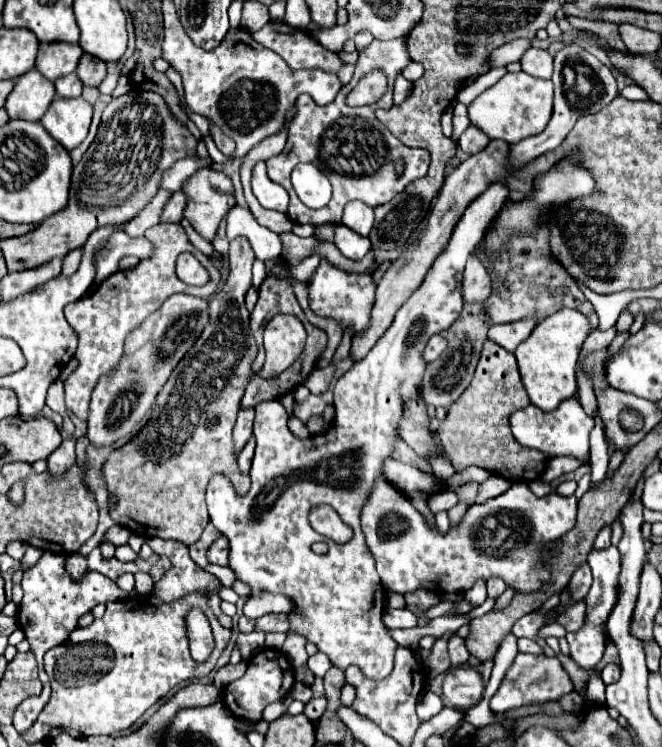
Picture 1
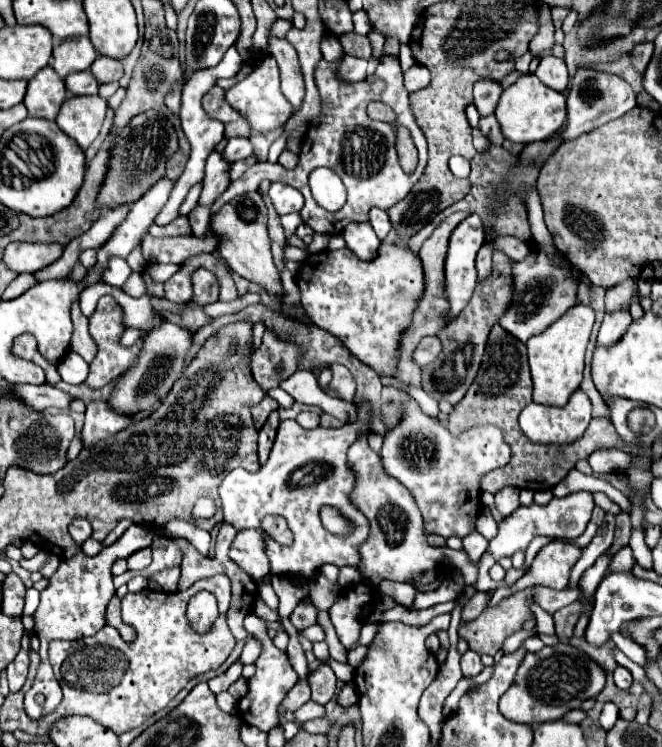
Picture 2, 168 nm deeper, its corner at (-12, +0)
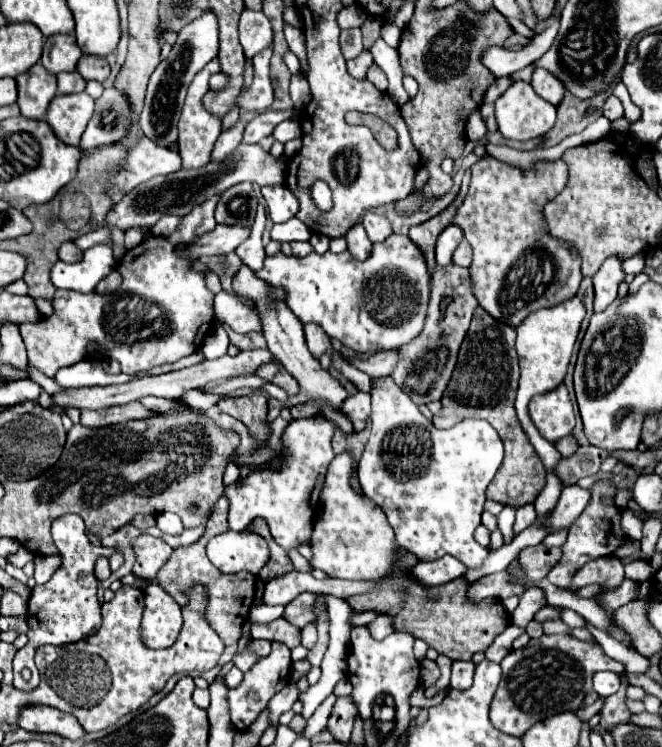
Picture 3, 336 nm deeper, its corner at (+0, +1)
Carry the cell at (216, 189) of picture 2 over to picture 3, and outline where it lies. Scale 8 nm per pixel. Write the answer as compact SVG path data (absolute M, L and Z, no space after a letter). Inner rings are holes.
M238 120L234 128L222 132L220 138L218 138L216 144L214 144L214 150L212 150L210 160L212 160L212 162L220 162L220 160L224 160L226 156L230 156L230 154L234 152L234 148L240 144L240 138L242 138L244 128L246 128L246 124L244 124L242 120Z

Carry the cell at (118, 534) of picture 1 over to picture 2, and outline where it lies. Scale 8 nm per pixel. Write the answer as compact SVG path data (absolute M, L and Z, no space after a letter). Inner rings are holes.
M74 519L70 523L70 531L74 531L72 537L74 537L76 543L80 543L78 545L80 551L74 557L64 559L60 563L58 571L50 577L48 589L44 589L40 593L40 607L38 607L38 611L34 615L34 619L36 619L34 633L40 639L40 649L38 649L40 665L38 665L32 689L26 691L26 701L24 701L26 713L30 717L42 717L44 713L50 713L62 699L60 685L58 685L56 677L52 675L52 669L50 669L50 663L48 663L48 643L52 639L74 641L74 639L82 639L82 637L98 633L106 625L106 607L108 607L108 601L114 597L114 585L112 585L112 573L110 573L114 561L116 559L126 559L132 553L152 545L150 529L146 529L142 525L132 525L114 545L104 547L96 557L88 557L82 551L82 543L92 535L90 523L86 519ZM78 531L82 535L78 535ZM40 695L44 697L44 703L38 703Z

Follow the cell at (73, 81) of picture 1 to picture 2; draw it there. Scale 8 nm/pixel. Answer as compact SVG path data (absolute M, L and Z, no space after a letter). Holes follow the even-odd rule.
M90 71L72 73L64 81L66 81L66 89L72 95L96 95L98 93L98 81L92 77Z

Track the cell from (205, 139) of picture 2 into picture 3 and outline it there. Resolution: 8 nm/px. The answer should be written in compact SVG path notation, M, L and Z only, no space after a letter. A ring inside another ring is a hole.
M208 62L196 76L194 80L190 82L188 86L188 96L186 96L186 102L184 102L184 108L182 108L182 114L180 114L180 122L178 122L178 146L180 146L180 158L182 158L182 168L184 170L192 170L192 168L202 168L204 164L210 162L210 152L212 152L212 146L216 142L216 138L220 136L222 132L222 122L220 118L212 116L210 112L204 110L202 106L202 96L208 92L208 80L212 74L216 74L220 68L216 62Z

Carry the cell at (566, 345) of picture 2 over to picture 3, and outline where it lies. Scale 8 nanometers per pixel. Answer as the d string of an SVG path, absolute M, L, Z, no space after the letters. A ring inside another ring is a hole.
M574 296L554 308L534 312L520 324L520 328L516 328L516 332L518 332L516 352L520 358L520 386L518 386L518 394L516 394L516 412L518 412L521 426L535 450L544 450L544 440L546 439L542 438L537 428L530 422L528 402L532 396L546 394L562 384L584 312L586 310L584 310L582 300Z

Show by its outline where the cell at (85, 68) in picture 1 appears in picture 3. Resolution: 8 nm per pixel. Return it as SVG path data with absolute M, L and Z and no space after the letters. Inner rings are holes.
M84 54L80 60L78 60L78 68L76 68L84 80L98 80L98 82L104 82L110 74L110 66L106 62L106 58L100 58L100 56L88 56Z

